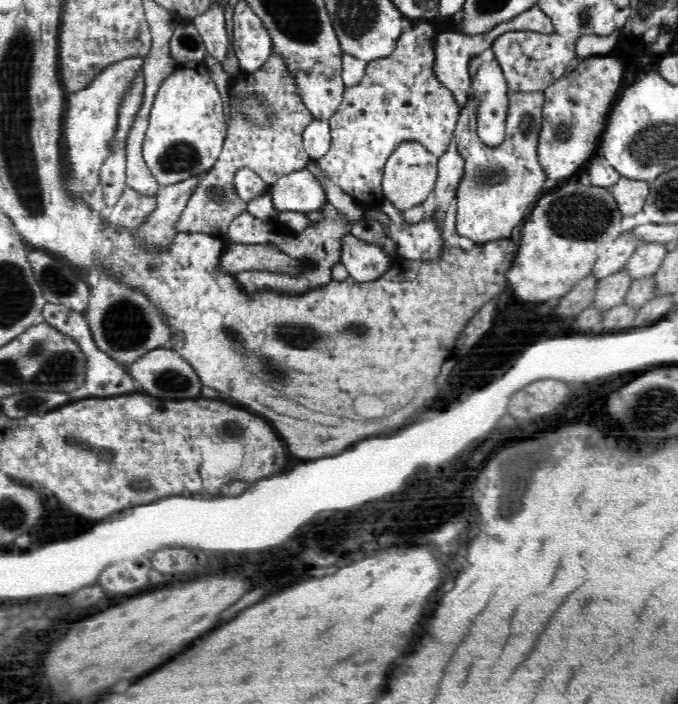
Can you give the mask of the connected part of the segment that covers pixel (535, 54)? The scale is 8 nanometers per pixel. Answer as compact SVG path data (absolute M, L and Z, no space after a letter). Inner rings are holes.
M530 30L510 31L501 34L492 44L496 62L500 64L508 83L509 90L523 93L544 90L555 80L568 74L568 63L578 58L575 51L575 39L552 34L542 34Z

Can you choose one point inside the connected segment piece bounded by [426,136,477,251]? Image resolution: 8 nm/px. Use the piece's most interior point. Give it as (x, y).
(443, 202)

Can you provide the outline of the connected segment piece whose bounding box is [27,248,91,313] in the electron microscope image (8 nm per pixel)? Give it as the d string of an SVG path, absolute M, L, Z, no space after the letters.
M30 248L27 257L36 282L41 286L41 292L48 303L61 304L81 313L87 309L91 286L72 263L42 249Z

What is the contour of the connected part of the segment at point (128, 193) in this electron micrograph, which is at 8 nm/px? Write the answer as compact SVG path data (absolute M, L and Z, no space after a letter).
M127 186L113 210L106 218L105 224L122 228L136 228L141 225L156 208L157 197L148 196Z

